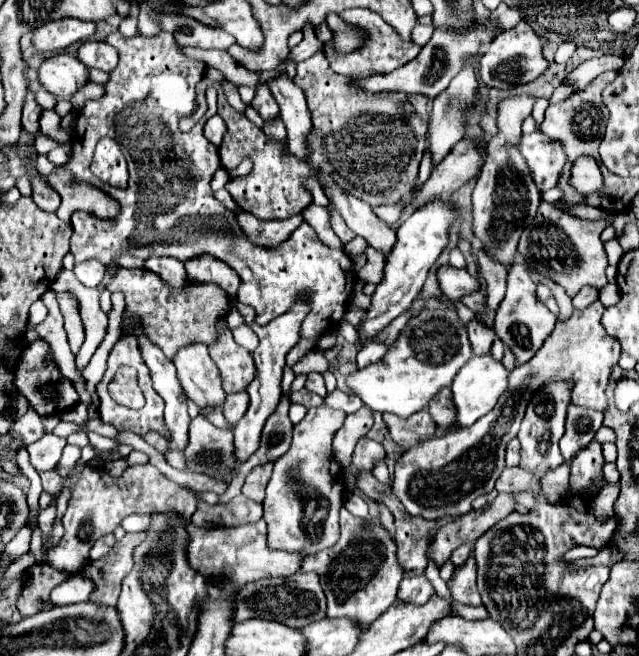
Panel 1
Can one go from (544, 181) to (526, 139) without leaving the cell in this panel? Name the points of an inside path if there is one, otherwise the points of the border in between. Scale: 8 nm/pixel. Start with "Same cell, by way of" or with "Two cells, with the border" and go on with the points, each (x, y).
Same cell, by way of (550, 180)

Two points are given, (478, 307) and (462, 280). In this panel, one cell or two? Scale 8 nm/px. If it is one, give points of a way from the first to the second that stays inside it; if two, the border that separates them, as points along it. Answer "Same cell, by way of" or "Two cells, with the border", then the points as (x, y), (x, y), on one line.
Two cells, with the border (461, 301), (461, 299), (464, 296), (475, 293), (479, 288), (482, 287)

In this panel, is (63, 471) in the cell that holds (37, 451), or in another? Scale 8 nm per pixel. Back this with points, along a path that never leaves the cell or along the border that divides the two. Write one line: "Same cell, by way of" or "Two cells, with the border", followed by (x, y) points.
Two cells, with the border (56, 469), (57, 464), (59, 463), (59, 460), (62, 456), (63, 448), (68, 444)

